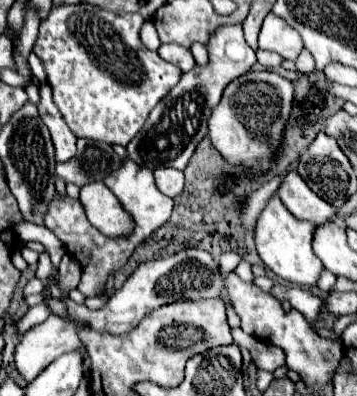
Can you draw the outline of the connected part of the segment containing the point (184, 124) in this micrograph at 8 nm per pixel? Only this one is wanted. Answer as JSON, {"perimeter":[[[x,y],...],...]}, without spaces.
{"perimeter":[[[221,26],[209,40],[209,64],[205,68],[195,66],[191,72],[181,76],[181,82],[153,108],[145,128],[127,146],[127,158],[139,166],[155,170],[159,166],[185,170],[189,158],[193,156],[197,144],[207,136],[207,118],[211,106],[215,106],[225,90],[225,86],[245,74],[257,60],[255,50],[245,42],[241,26]]]}

